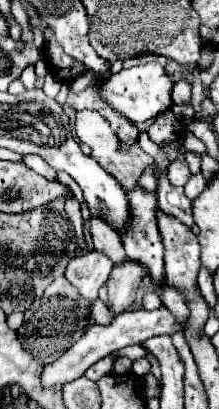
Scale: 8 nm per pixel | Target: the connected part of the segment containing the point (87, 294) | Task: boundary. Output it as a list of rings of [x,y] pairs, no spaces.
[[[94,250],[84,256],[72,258],[64,276],[78,290],[82,300],[88,302],[88,310],[90,310],[92,302],[98,298],[100,286],[108,280],[110,270],[112,270],[112,262],[104,254],[98,254]]]

